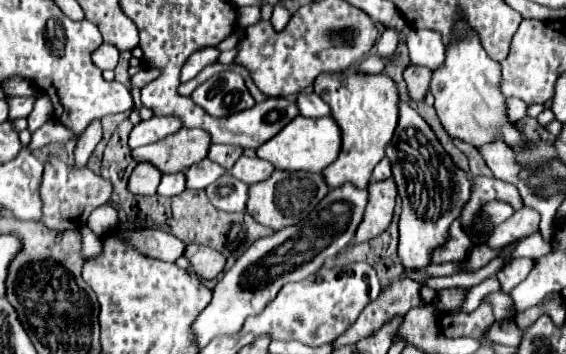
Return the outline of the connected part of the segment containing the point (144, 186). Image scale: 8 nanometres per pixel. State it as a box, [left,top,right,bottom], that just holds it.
[128,162,162,196]

